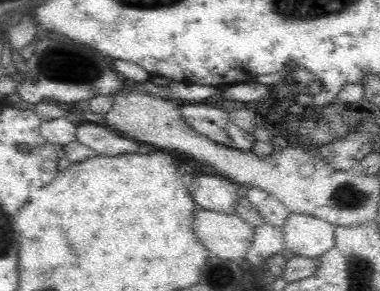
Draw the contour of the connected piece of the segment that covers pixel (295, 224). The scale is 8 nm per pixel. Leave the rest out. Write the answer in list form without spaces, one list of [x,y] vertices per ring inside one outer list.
[[[289,213],[281,230],[288,255],[318,258],[336,243],[333,223],[306,214]]]

